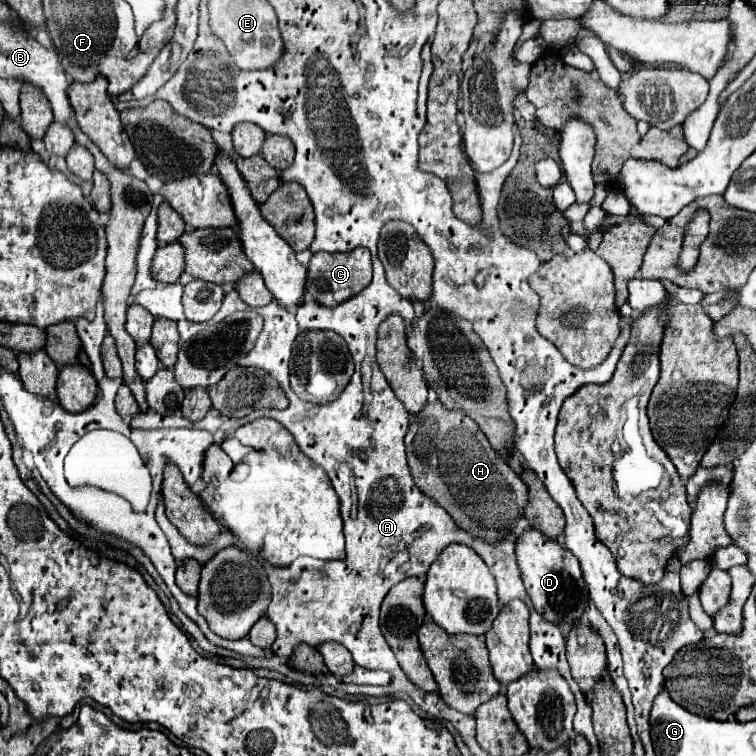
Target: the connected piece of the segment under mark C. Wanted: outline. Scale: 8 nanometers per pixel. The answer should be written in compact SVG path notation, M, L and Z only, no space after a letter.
M356 248L352 252L344 254L330 254L330 252L316 252L310 258L308 266L308 280L306 280L306 292L322 306L338 306L340 302L348 300L350 296L362 292L368 282L372 280L372 260L370 250Z

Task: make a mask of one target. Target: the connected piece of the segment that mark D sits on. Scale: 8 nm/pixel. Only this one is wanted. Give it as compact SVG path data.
M528 528L516 538L516 562L526 592L538 614L558 626L570 628L582 616L584 604L588 602L588 590L582 578L578 558L556 540L544 536L534 528Z

